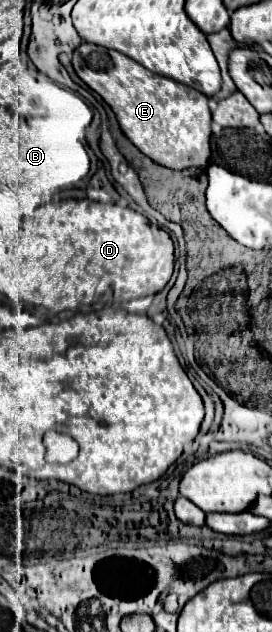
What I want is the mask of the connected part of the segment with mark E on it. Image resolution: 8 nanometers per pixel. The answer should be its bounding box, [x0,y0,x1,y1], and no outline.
[72,43,212,169]

